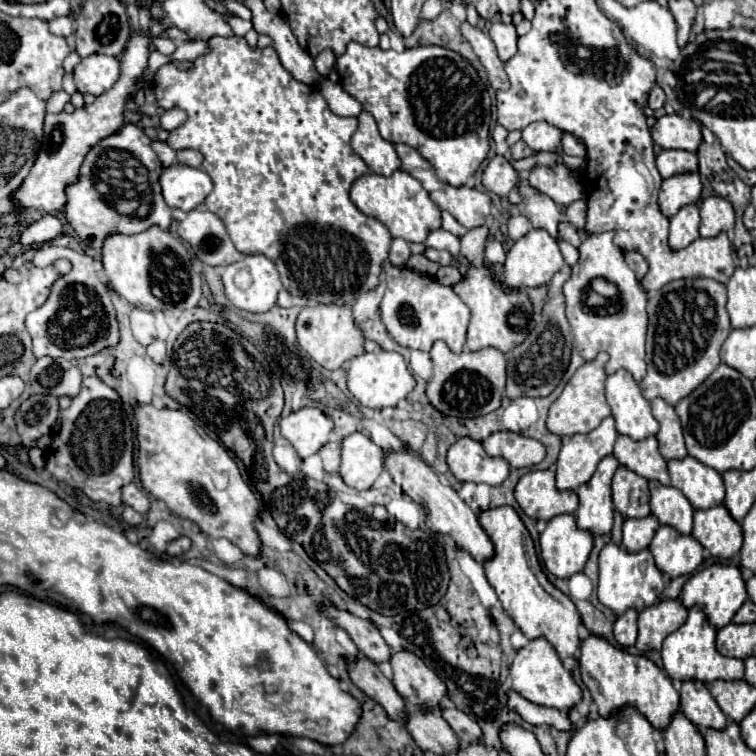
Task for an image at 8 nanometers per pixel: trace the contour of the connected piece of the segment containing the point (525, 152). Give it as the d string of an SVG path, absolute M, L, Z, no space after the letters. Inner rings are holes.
M520 140L520 142L516 142L514 146L512 146L512 158L528 158L528 156L534 156L536 152L524 142L524 140Z

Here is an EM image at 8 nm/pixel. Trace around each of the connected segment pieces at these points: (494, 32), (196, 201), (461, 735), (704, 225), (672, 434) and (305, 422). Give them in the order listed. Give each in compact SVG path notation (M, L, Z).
M494 22L490 26L490 38L498 48L498 56L502 62L508 62L516 54L516 28L514 24L504 24L504 22Z
M172 164L164 168L160 176L160 186L166 204L170 208L180 208L184 212L200 206L204 198L212 192L210 176L200 168L184 164Z
M444 706L444 710L440 710L440 712L442 712L442 718L450 724L450 728L454 730L454 734L458 736L458 740L462 744L470 744L470 742L478 742L480 740L482 730L468 714L458 710L456 706L452 706L452 708Z
M710 196L700 202L700 218L700 236L704 238L716 236L718 232L728 232L736 222L732 204L720 196Z
M654 398L650 404L652 404L654 418L660 422L660 430L656 434L658 444L660 444L660 454L666 460L684 458L686 456L686 446L684 446L680 418L678 418L674 406L664 402L662 398Z
M314 406L290 412L280 420L282 436L290 440L300 458L316 454L330 440L332 428L332 418Z

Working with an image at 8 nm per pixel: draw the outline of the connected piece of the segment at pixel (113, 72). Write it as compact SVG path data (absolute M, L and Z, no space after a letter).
M92 54L74 68L74 82L80 94L100 96L120 78L120 62L112 56Z

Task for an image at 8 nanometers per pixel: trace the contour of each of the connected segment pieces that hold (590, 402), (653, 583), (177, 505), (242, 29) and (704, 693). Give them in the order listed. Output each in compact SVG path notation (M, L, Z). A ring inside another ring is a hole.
M600 352L592 362L586 362L584 366L580 366L574 372L574 376L564 386L562 394L550 406L550 414L548 414L548 422L546 422L548 430L552 430L558 436L586 434L586 432L594 430L606 416L610 416L610 406L604 396L604 380L606 380L604 364L606 364L606 360L608 360L608 354Z
M610 542L600 552L600 576L598 576L598 600L614 614L622 614L628 608L636 612L654 604L666 586L664 574L658 570L652 552L648 548L640 552L628 552L620 544Z
M136 404L136 436L138 436L138 470L142 486L158 500L164 500L170 512L180 514L198 524L198 528L212 538L228 538L236 544L244 554L258 556L260 554L260 538L254 530L254 518L258 518L260 502L256 500L250 486L242 480L238 464L228 454L220 442L212 440L204 430L186 414L184 410L156 408L154 404Z
M224 14L224 20L234 28L234 34L236 34L236 36L244 36L244 34L252 28L252 24L250 24L250 22L244 22L242 18L232 16L232 14Z
M682 682L680 686L680 710L700 728L722 730L726 726L726 714L720 710L704 682Z

